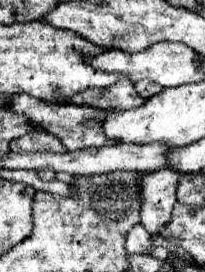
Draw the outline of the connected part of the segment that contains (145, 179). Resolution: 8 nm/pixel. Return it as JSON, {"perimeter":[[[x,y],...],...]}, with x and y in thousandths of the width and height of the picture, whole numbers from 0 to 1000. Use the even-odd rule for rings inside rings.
{"perimeter":[[[785,618],[746,632],[698,632],[678,654],[688,721],[688,824],[727,860],[776,860],[834,801],[834,772],[863,743],[854,691],[873,669],[873,632],[834,618]]]}

